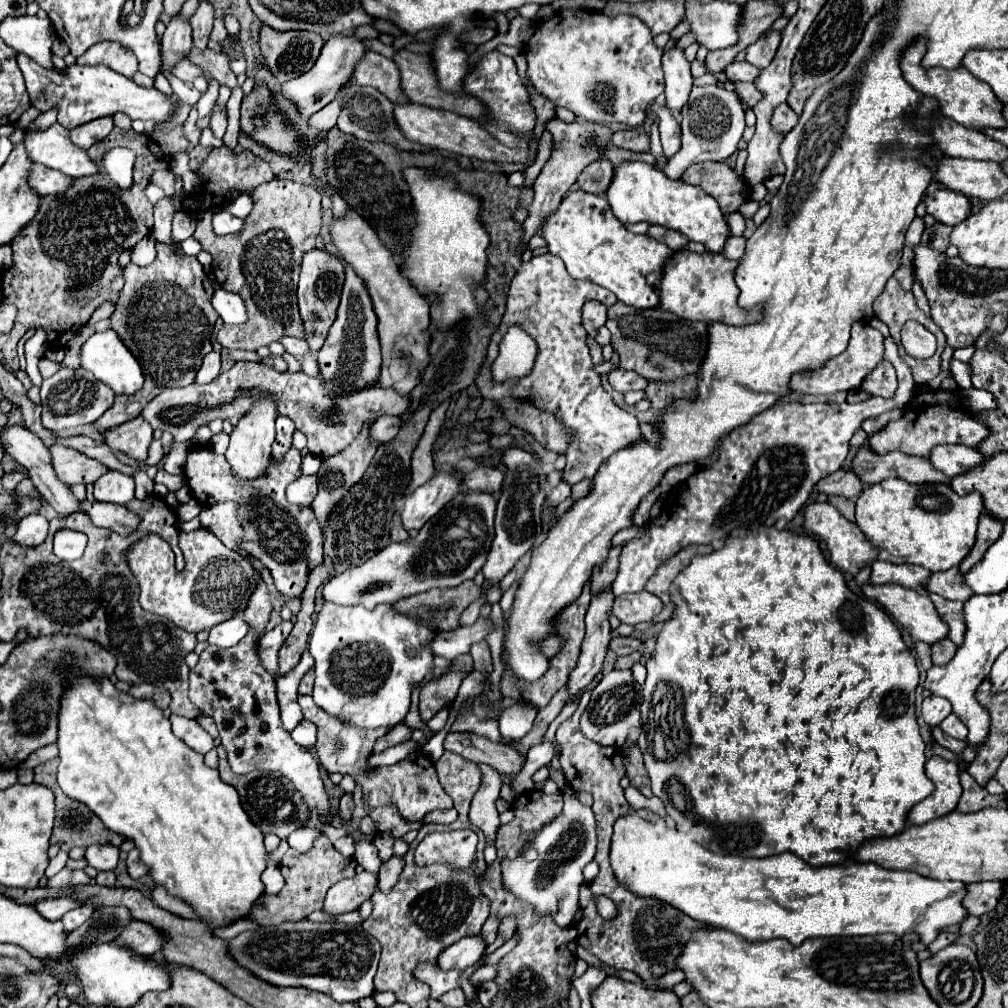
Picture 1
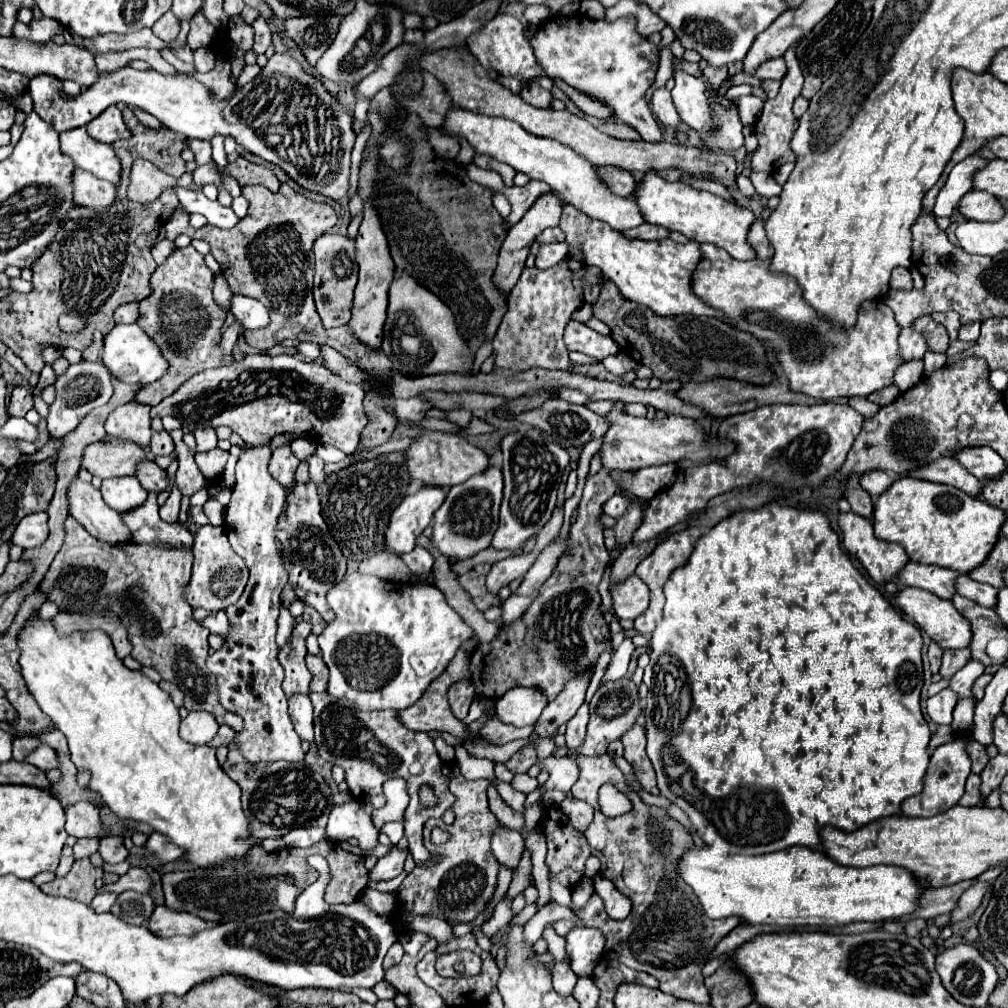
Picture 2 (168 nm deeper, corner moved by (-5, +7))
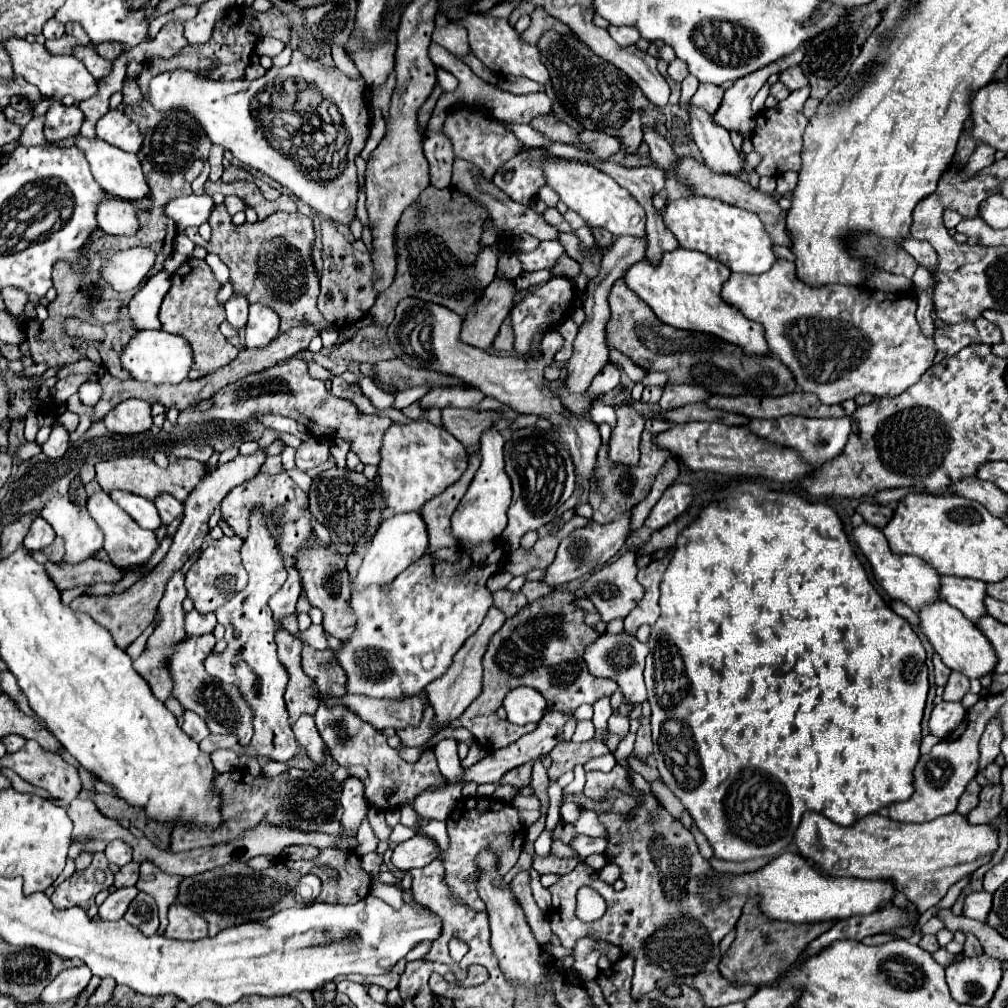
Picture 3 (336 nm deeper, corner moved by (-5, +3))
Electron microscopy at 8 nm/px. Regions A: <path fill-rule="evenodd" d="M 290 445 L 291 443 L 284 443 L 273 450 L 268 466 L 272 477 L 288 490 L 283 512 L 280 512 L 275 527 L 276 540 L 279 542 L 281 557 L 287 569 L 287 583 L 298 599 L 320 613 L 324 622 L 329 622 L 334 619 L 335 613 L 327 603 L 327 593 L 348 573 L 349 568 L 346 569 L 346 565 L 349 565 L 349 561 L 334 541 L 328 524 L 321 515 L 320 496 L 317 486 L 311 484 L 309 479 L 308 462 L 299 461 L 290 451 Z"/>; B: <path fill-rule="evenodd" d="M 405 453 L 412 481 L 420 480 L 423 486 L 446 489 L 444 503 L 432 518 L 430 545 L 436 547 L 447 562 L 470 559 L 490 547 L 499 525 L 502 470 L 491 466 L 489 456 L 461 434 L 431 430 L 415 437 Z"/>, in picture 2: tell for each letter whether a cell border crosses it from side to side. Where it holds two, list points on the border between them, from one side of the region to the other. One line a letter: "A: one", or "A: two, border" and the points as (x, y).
A: two, border (300, 461), (295, 468), (294, 482), (289, 491)
B: two, border (491, 466), (483, 472), (473, 474), (466, 480), (449, 486), (446, 489)

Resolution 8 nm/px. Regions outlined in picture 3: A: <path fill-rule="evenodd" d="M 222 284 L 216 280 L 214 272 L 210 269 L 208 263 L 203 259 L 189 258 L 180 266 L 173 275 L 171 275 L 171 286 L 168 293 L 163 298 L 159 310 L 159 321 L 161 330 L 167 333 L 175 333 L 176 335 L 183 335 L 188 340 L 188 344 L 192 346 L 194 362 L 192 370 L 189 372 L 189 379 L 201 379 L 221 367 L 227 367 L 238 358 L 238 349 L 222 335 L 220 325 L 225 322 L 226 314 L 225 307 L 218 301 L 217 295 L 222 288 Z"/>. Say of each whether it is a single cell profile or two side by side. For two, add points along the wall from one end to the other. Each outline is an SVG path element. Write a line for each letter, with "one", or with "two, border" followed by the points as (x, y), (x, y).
A: one

